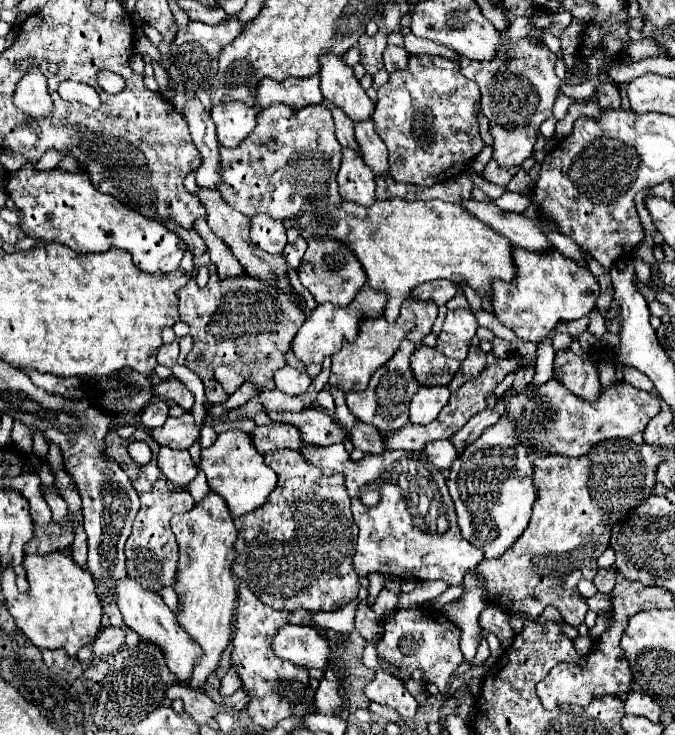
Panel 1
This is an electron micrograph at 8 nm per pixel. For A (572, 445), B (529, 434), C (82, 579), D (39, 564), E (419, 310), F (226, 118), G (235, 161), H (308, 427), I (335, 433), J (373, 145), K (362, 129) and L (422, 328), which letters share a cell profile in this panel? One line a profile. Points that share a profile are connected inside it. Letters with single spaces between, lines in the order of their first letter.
A B
C D
E L
F
G
H I
J K

